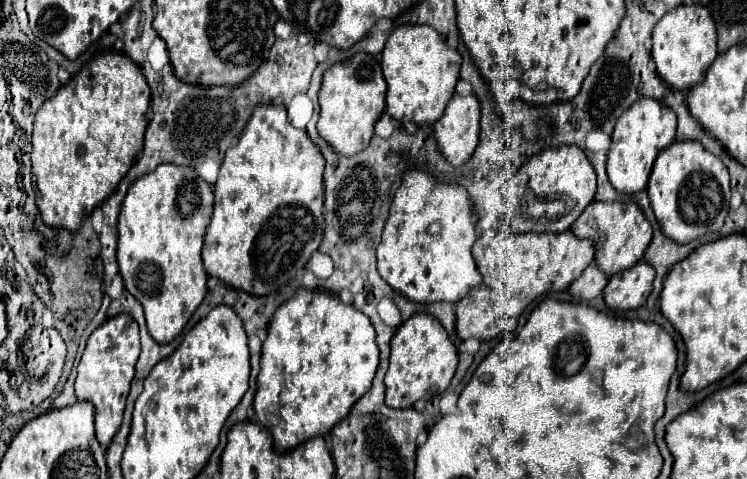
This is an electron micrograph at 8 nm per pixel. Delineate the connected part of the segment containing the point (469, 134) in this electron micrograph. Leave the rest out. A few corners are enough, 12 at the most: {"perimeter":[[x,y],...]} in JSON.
{"perimeter":[[454,95],[434,123],[438,149],[454,167],[480,141],[480,101]]}

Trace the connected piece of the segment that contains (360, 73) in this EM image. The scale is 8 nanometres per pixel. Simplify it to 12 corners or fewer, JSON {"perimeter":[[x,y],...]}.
{"perimeter":[[380,61],[334,63],[318,133],[340,155],[368,145],[384,113]]}

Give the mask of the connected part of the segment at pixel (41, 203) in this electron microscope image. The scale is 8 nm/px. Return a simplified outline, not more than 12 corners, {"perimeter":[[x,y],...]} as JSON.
{"perimeter":[[122,51],[34,119],[48,227],[76,231],[142,149],[150,87]]}

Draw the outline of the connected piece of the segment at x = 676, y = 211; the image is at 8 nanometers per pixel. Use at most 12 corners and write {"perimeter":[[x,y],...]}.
{"perimeter":[[700,141],[654,161],[662,233],[690,243],[724,225],[728,169]]}

